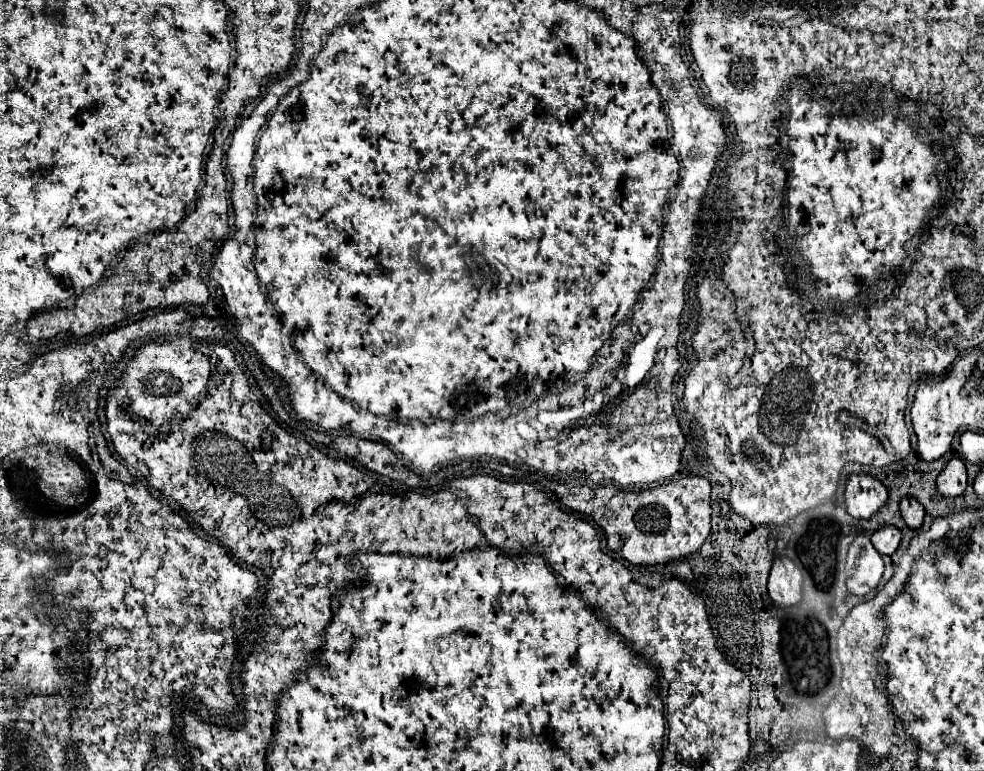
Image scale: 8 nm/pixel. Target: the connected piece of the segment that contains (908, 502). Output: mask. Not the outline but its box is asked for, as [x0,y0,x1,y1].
[900,495,924,529]

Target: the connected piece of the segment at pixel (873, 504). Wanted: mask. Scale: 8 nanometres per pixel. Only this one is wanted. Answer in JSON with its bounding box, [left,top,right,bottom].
[844,473,888,519]

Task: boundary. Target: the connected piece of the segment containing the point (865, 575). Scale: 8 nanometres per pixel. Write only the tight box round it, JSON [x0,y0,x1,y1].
[846,535,884,595]

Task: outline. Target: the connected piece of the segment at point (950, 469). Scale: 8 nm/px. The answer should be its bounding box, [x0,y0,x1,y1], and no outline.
[938,457,966,497]

